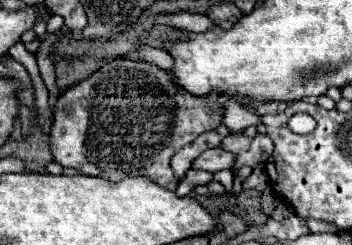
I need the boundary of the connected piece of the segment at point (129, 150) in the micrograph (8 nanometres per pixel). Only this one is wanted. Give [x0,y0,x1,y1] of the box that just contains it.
[50,60,224,190]

